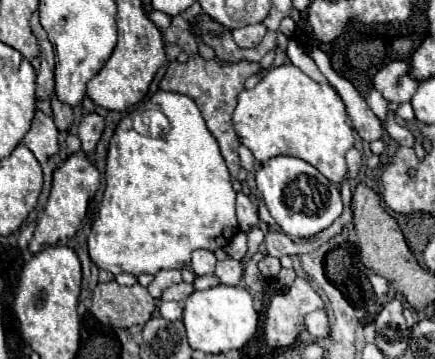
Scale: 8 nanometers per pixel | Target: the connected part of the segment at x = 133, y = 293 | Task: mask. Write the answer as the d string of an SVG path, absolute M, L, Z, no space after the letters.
M115 280L97 284L93 292L91 314L107 326L131 328L133 324L143 326L155 312L155 298L145 286L121 286Z

